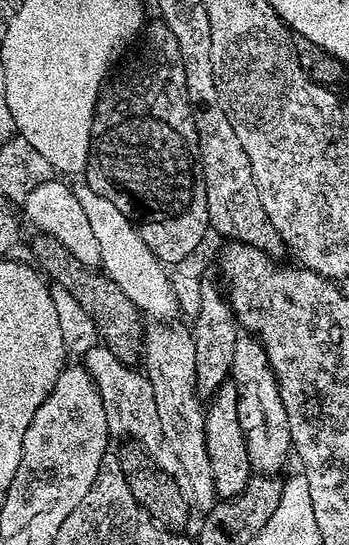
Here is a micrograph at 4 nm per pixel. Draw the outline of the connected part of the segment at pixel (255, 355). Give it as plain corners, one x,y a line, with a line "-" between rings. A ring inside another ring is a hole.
238,336
231,380
237,388
239,427
243,427
250,470
257,475
280,474
285,460
291,457
291,431
287,427
287,411
283,411
283,399
279,399
277,380
256,336

